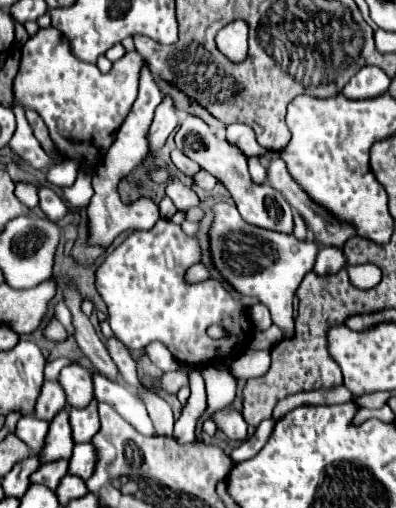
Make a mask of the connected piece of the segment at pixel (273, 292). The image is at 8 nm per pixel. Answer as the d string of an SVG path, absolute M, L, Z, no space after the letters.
M226 202L214 206L214 224L210 228L210 240L214 266L222 272L222 276L238 292L246 296L256 296L262 304L266 304L272 314L272 322L284 330L286 338L290 338L294 332L294 294L302 278L314 268L320 246L310 238L298 240L294 234L280 234L276 230L252 226L240 218L240 212L234 204Z

